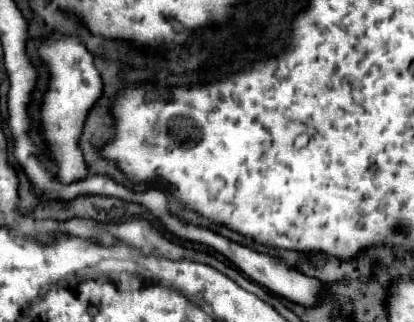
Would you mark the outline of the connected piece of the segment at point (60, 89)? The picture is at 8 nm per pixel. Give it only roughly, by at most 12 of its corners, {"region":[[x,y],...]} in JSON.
{"region":[[50,36],[42,134],[60,182],[88,174],[78,140],[104,82],[78,38]]}

